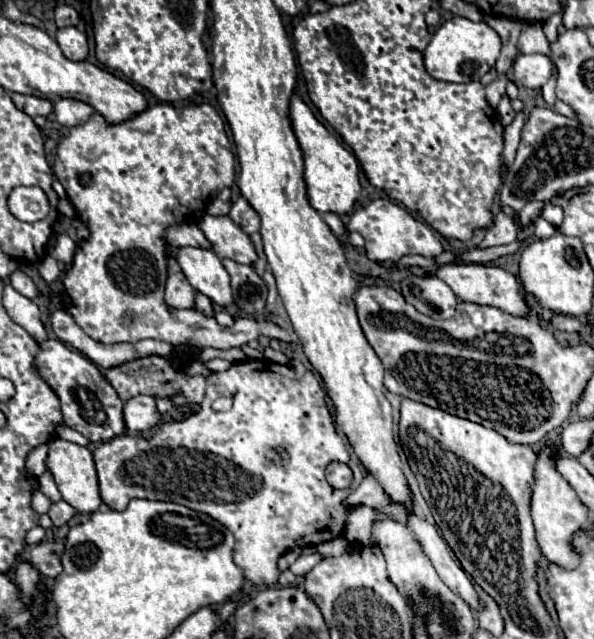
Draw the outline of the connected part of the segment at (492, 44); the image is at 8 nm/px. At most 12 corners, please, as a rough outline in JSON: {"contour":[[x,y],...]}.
{"contour":[[452,17],[424,51],[438,81],[468,83],[500,55],[486,21]]}

